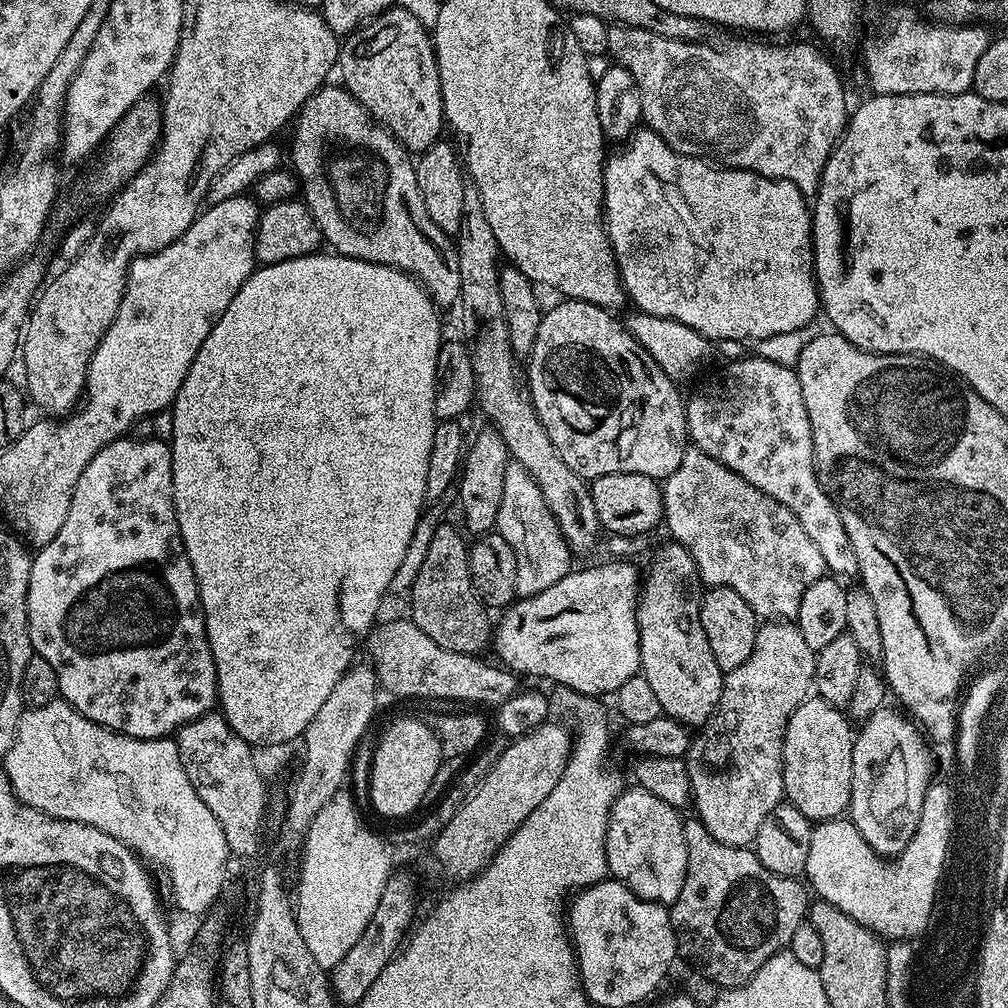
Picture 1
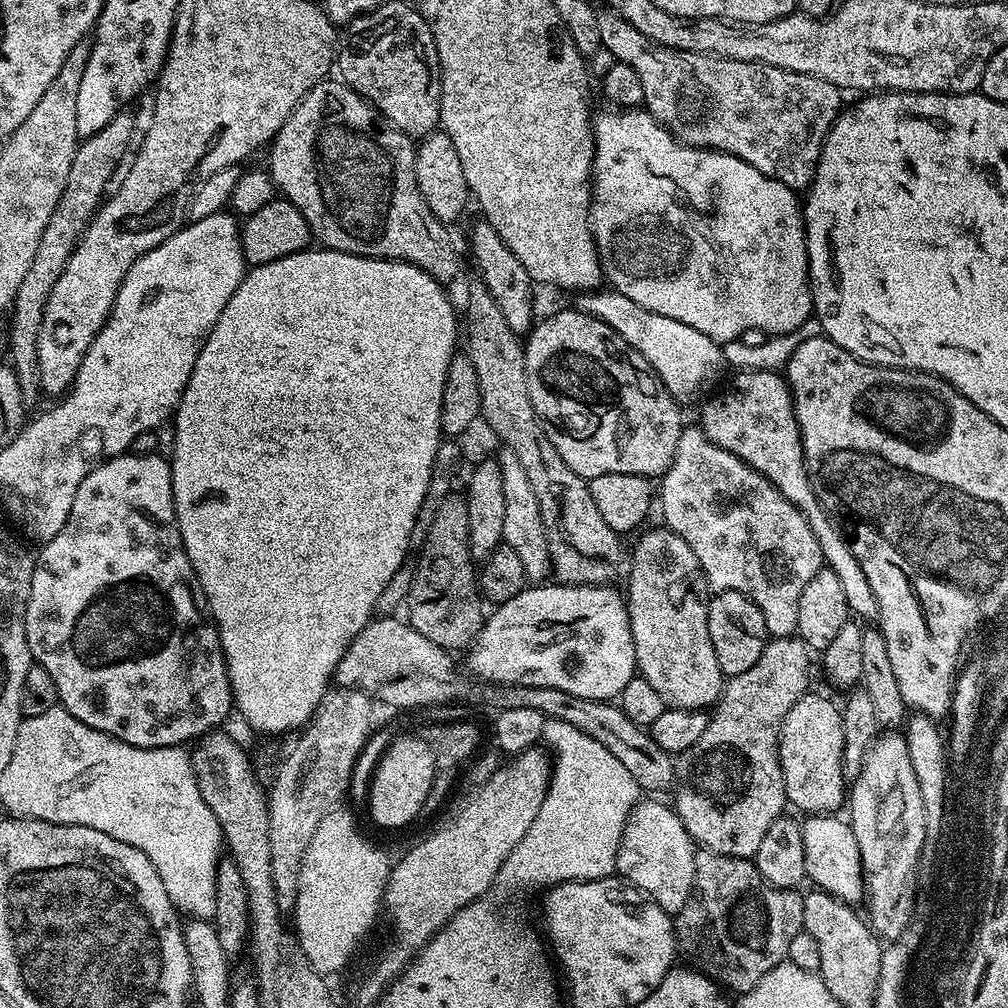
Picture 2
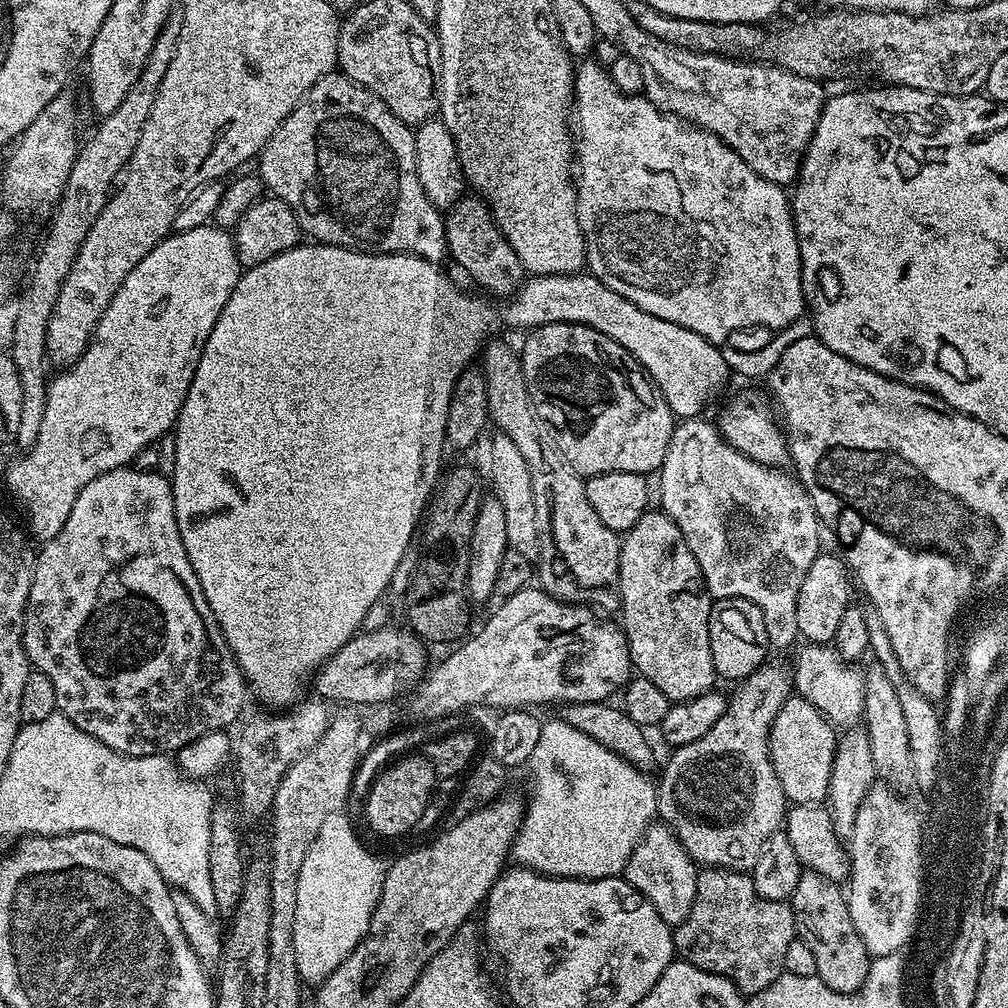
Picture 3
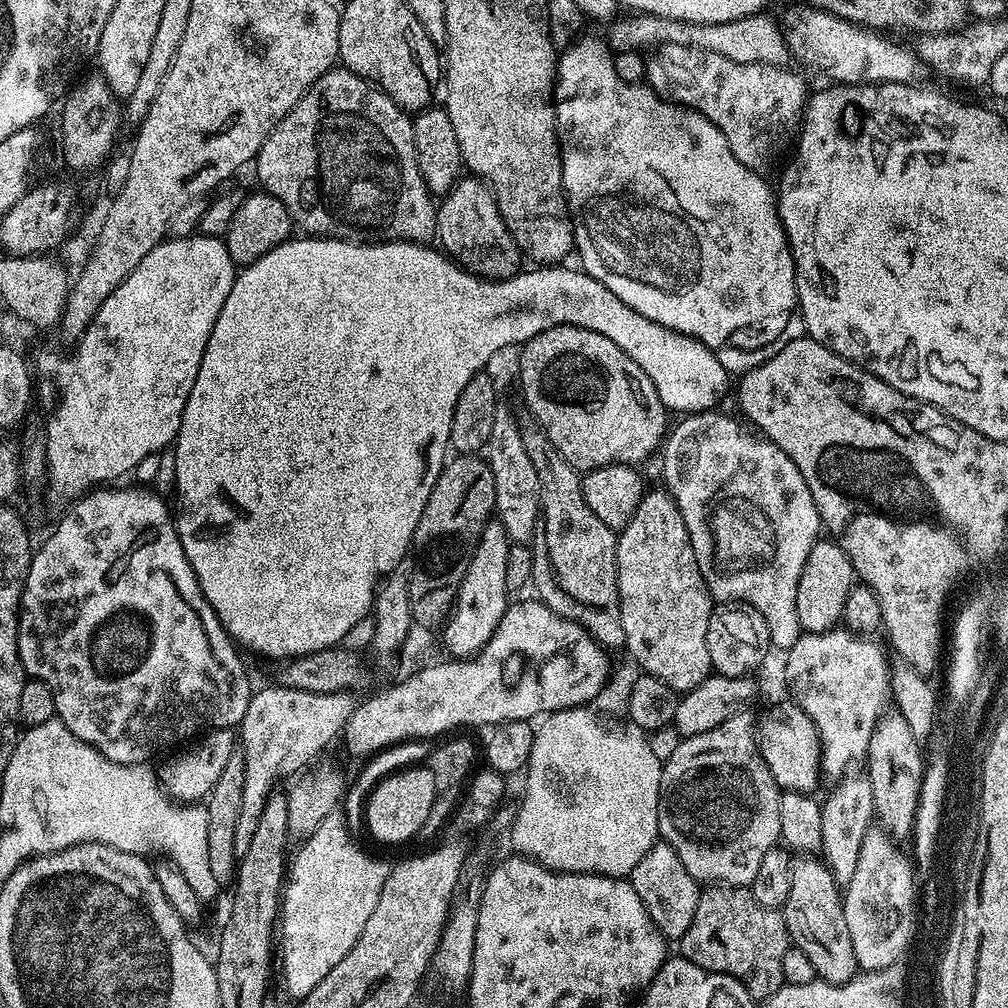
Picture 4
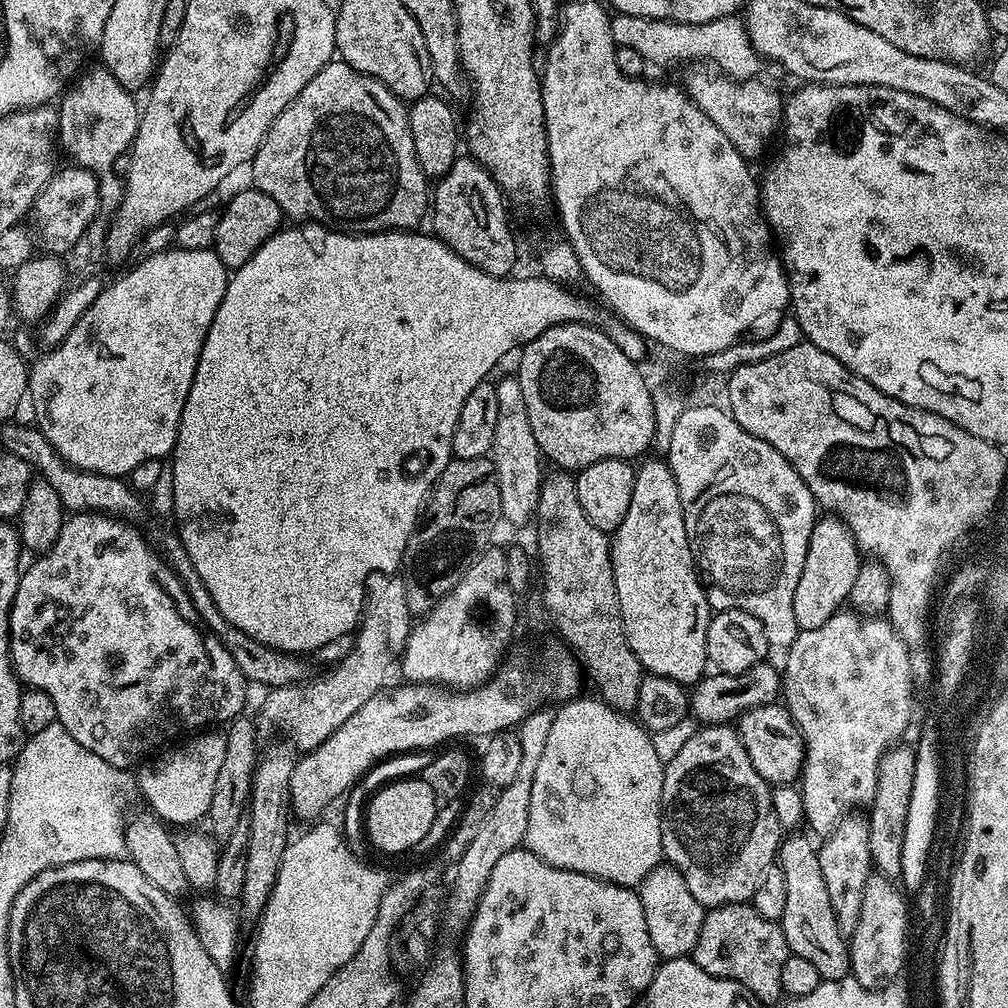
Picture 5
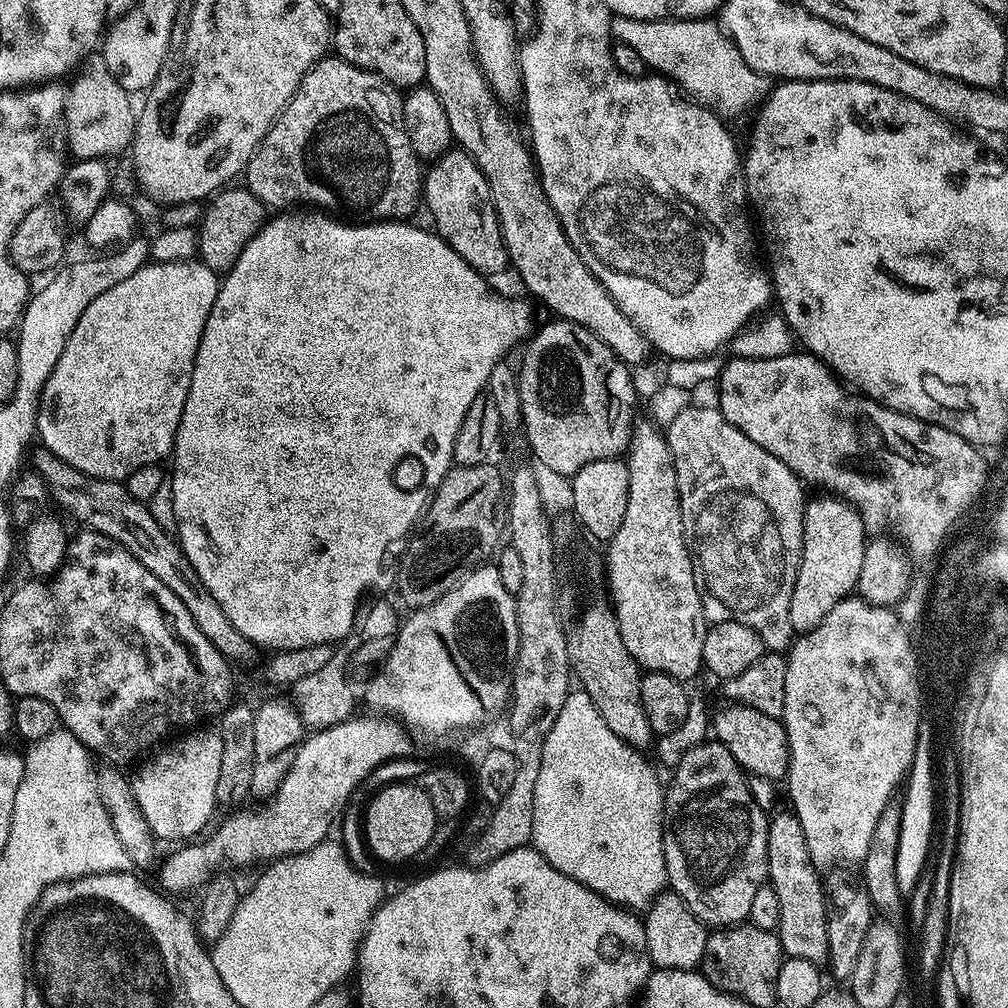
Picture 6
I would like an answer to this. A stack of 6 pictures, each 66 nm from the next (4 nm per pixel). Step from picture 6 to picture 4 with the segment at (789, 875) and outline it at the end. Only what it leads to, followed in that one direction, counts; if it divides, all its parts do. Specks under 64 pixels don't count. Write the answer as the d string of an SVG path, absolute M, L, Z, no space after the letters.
M800 854L793 859L790 898L786 898L782 911L791 943L810 958L819 979L828 984L845 984L853 980L858 969L854 942L850 942L850 930L846 926L842 888L819 855Z

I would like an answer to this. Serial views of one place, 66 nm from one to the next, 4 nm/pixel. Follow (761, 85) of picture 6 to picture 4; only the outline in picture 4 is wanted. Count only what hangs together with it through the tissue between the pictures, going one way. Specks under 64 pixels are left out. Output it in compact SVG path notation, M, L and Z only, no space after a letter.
M648 13L626 14L617 17L609 25L606 39L613 53L645 50L660 47L661 44L690 45L692 48L705 49L707 52L722 54L739 64L770 64L787 67L791 63L791 52L785 42L783 29L779 23L768 16L769 13L756 13L734 22L714 24L686 23L682 20L664 19Z

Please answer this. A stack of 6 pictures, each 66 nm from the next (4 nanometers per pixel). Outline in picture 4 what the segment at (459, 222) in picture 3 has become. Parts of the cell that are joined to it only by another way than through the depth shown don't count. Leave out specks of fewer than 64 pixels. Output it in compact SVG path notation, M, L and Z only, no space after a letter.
M471 175L457 180L436 210L436 236L439 247L462 268L485 280L505 280L521 271L522 253L514 242L491 188L485 181Z

